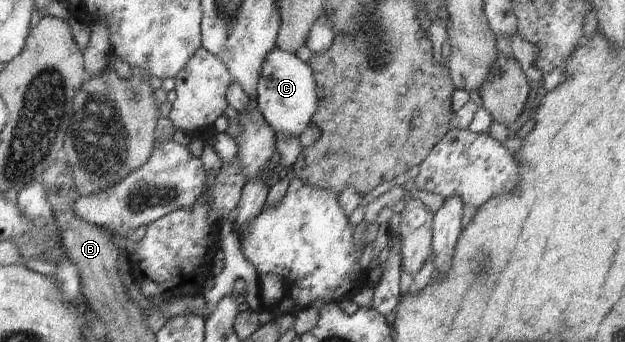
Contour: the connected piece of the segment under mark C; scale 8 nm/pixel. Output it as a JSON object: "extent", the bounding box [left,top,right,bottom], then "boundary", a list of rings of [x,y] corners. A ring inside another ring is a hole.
{"extent":[256,48,318,138],"boundary":[[[275,48],[261,66],[256,106],[275,133],[299,138],[312,125],[312,115],[318,109],[314,73],[296,55]]]}

